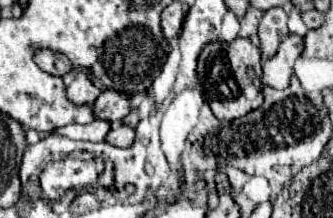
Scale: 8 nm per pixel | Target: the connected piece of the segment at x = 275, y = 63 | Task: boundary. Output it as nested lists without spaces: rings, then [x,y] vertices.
[[[289,34],[281,42],[277,54],[262,64],[263,86],[271,86],[275,90],[285,90],[293,76],[293,64],[301,52],[303,52],[303,38]]]

